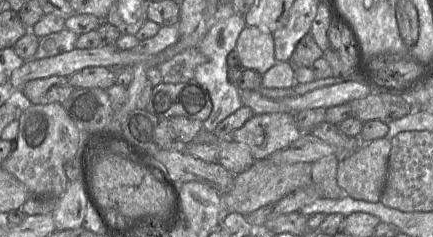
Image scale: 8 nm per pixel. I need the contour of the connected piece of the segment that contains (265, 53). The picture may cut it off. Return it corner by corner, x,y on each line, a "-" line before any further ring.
246,26
237,39
235,50
245,69
262,75
277,62
273,33
266,28

